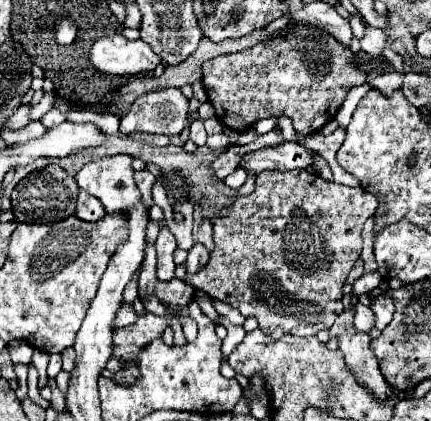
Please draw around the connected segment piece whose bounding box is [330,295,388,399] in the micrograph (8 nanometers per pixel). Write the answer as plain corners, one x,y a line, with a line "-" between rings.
355,295
351,297
351,308
338,315
334,325
330,327
330,339
336,339
340,345
340,351
346,357
346,363
350,371
356,375
358,383
376,395
376,399
384,399
388,395
388,385
378,369
376,355
372,355
370,349
371,338
368,333
362,333
354,327
354,306
358,303

